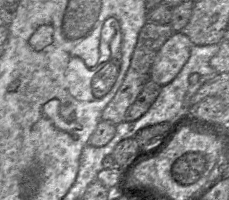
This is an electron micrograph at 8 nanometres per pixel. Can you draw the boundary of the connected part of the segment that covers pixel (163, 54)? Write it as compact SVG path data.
M174 31L156 53L149 79L160 86L173 80L188 60L191 46L190 39L182 31Z

